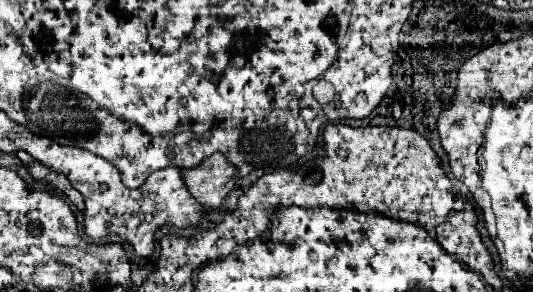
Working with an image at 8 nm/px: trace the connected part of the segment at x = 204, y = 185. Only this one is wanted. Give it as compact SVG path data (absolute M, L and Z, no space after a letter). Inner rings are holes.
M215 152L195 168L183 170L189 192L209 208L221 208L223 200L235 186L235 176L237 168L221 152Z

